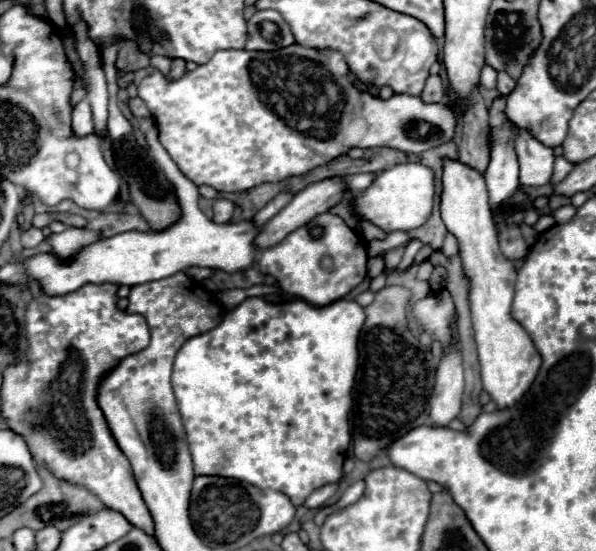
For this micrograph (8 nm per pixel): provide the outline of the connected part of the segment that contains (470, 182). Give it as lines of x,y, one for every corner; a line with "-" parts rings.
445,160
443,164
443,194
441,194
441,218
451,234
459,240
459,252
463,268
471,278
471,314
475,328
475,342
481,362
483,388
491,394
499,410
515,406
533,386
541,366
541,354
525,328
511,316
511,304
515,294
515,266
507,260
497,242
497,228
489,208
485,178
473,168

